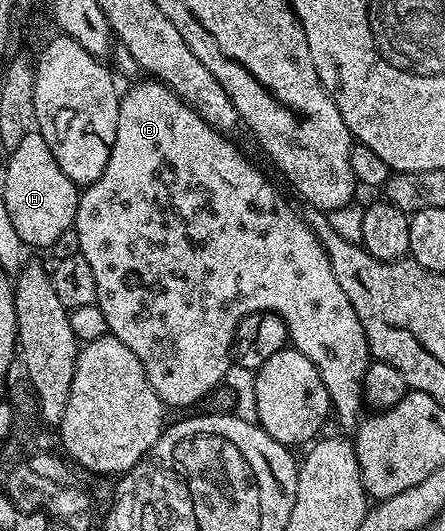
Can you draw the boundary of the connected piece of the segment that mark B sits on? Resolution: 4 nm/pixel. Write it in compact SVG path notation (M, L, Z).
M137 80L129 91L120 95L119 120L115 128L115 144L111 148L111 156L107 160L107 168L103 168L103 176L90 186L80 191L77 200L77 215L73 221L73 229L79 236L79 248L82 256L91 264L91 272L95 272L95 288L97 289L96 305L107 320L109 333L114 334L120 342L127 344L135 356L139 356L139 364L143 364L143 372L147 372L147 380L151 388L159 396L159 400L169 408L195 407L212 390L219 385L217 362L230 357L233 349L233 337L239 320L250 310L270 310L285 321L292 349L303 352L311 360L311 364L319 367L321 379L329 393L332 413L345 426L353 426L357 422L357 409L363 406L363 391L359 381L359 372L367 365L367 354L362 343L353 338L333 338L325 346L325 322L356 323L355 308L351 308L351 300L339 288L335 281L335 272L331 272L331 260L327 260L327 252L317 234L306 224L300 213L289 207L289 202L269 183L269 178L249 158L241 155L241 150L232 142L232 137L216 130L199 112L191 109L184 100L156 80Z

